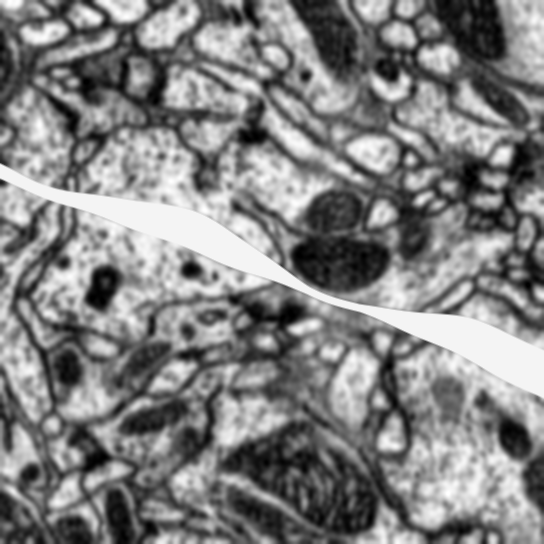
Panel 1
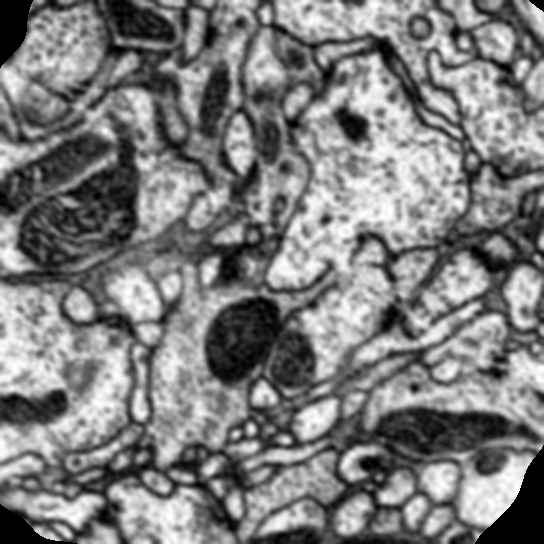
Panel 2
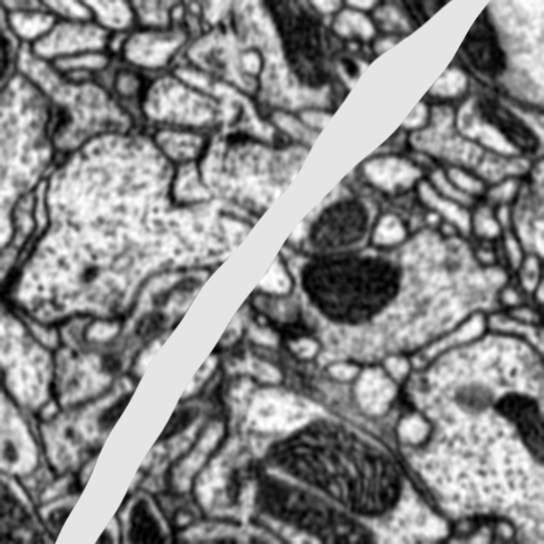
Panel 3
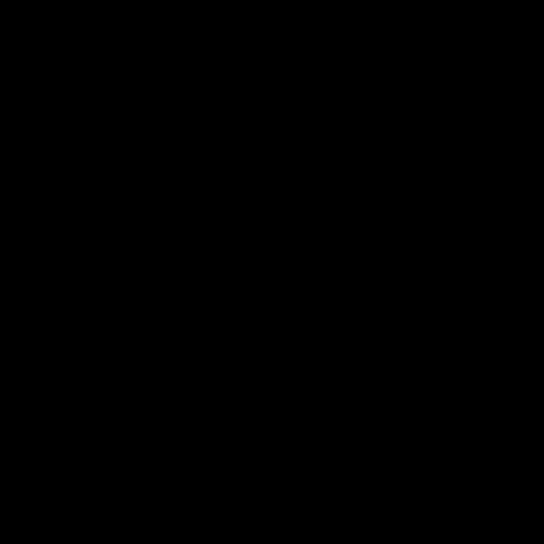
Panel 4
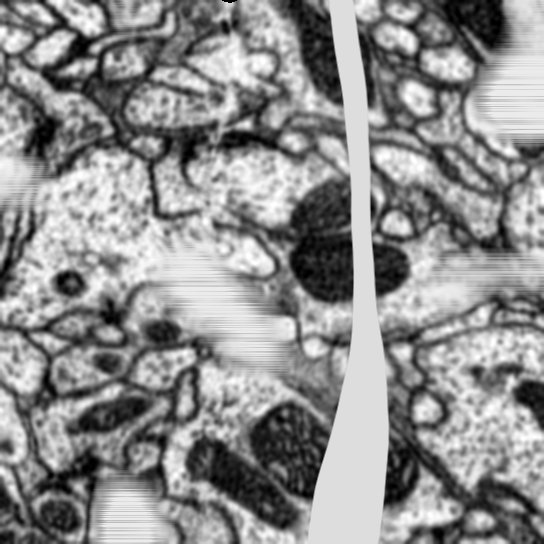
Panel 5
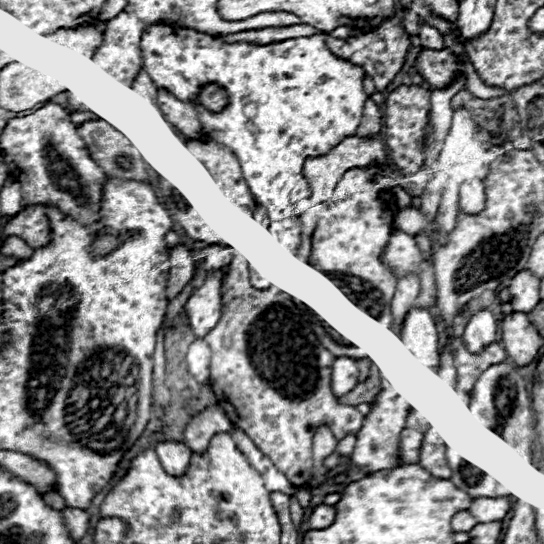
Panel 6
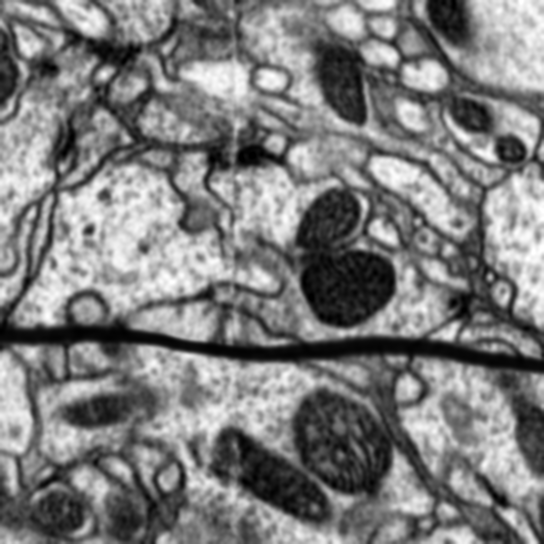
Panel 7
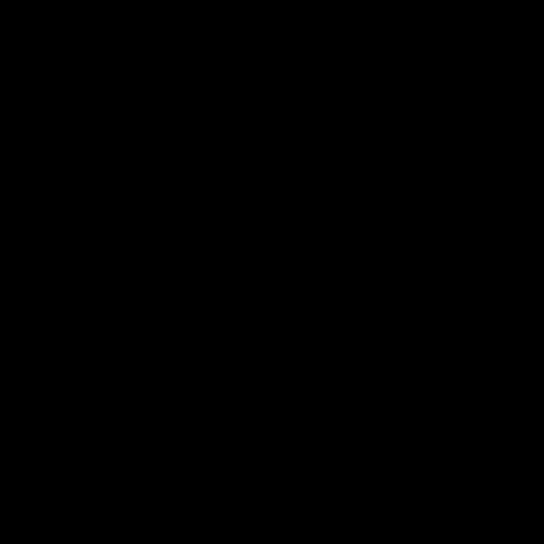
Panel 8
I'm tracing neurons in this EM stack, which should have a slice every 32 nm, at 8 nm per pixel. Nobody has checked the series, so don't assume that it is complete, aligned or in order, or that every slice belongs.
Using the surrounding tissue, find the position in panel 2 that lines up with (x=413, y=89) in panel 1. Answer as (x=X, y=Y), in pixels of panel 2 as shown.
(x=342, y=476)

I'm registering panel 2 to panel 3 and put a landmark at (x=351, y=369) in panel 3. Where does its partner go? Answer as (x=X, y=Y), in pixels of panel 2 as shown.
(x=168, y=295)

